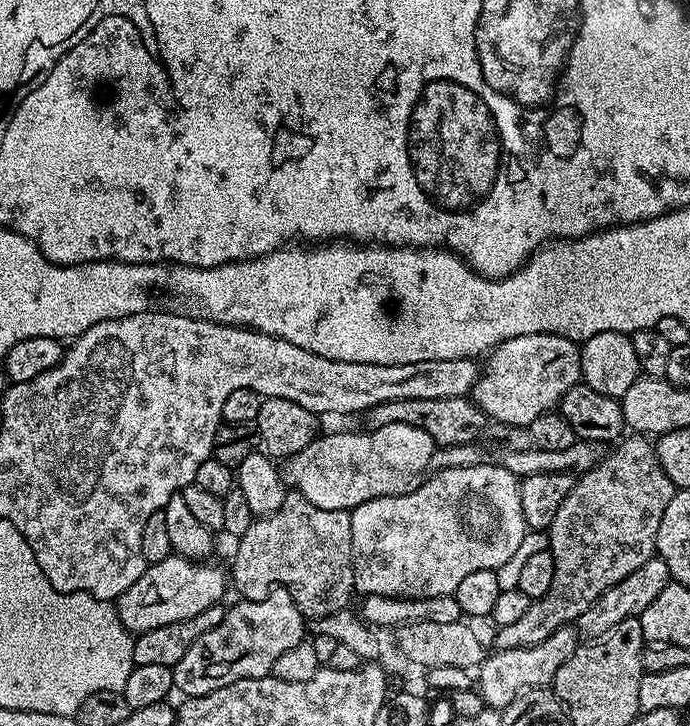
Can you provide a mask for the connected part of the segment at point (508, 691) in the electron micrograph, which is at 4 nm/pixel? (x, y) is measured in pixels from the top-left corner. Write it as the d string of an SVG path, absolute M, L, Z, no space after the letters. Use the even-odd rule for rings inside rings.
M575 627L559 628L546 642L538 646L526 646L518 650L496 650L485 655L478 669L478 691L485 705L492 710L503 710L514 698L518 698L529 688L542 688L551 685L558 674L558 666L574 654L578 647L578 633ZM480 675L480 676L479 676ZM480 684L480 685L479 685Z

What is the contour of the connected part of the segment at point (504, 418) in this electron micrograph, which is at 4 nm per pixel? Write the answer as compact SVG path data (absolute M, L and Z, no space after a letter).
M543 332L510 338L487 353L471 399L489 421L526 426L538 414L553 411L570 386L581 383L580 350L575 340Z

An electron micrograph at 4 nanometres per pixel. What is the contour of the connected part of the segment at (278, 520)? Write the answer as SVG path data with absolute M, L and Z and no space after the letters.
M298 494L285 495L282 506L274 514L253 519L250 530L235 541L236 557L232 560L230 584L237 588L245 600L265 600L273 592L285 592L298 606L298 610L309 620L347 609L354 597L354 570L352 569L352 539L350 538L351 511L322 510L314 502L306 502Z

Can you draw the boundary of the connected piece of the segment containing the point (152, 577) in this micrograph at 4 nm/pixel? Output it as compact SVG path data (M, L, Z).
M175 554L157 564L147 565L142 578L138 578L138 582L134 582L134 586L130 586L130 590L123 592L114 602L122 626L130 633L139 634L146 630L154 630L158 626L166 626L170 622L182 622L182 618L194 618L194 614L202 614L202 610L210 610L210 606L221 603L225 599L223 596L226 576L210 565L208 562L187 560L186 557Z

